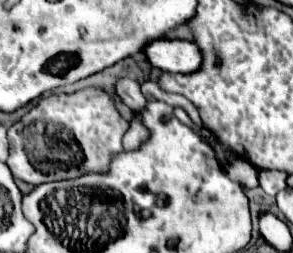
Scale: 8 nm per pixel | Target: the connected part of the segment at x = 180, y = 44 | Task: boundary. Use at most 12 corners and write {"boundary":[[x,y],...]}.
{"boundary":[[150,40],[146,60],[164,72],[190,74],[202,64],[186,40]]}

